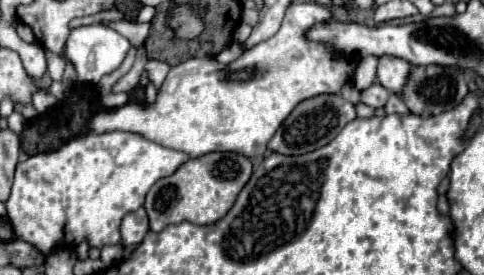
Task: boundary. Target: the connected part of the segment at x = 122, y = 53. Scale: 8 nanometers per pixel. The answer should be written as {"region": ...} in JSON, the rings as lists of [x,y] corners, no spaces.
{"region":[[[91,25],[91,27],[71,29],[65,53],[75,63],[79,83],[97,85],[103,75],[111,73],[113,69],[117,69],[123,63],[129,49],[131,49],[131,43],[123,35],[119,35],[117,31],[113,31],[113,29],[105,27],[105,25]]]}

